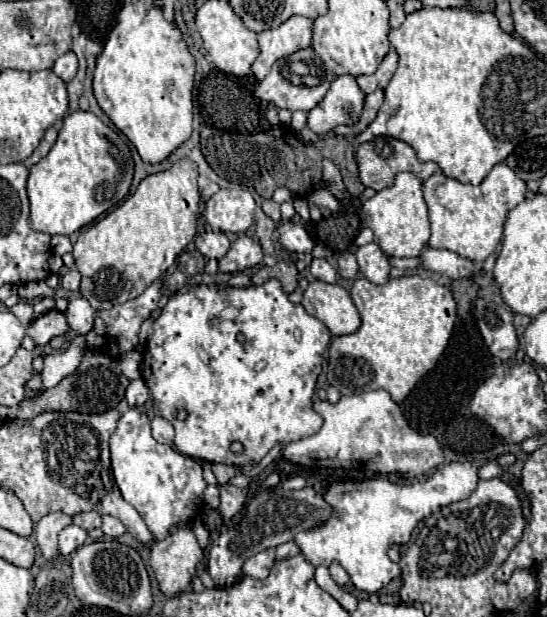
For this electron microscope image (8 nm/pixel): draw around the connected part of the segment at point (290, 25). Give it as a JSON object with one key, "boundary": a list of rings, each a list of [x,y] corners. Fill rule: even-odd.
{"boundary":[[[289,17],[285,23],[281,23],[275,29],[267,29],[257,33],[257,41],[259,41],[259,57],[253,63],[253,73],[255,77],[261,81],[271,65],[281,59],[287,57],[291,53],[295,53],[297,49],[305,49],[311,45],[311,31],[313,21],[307,17]]]}

